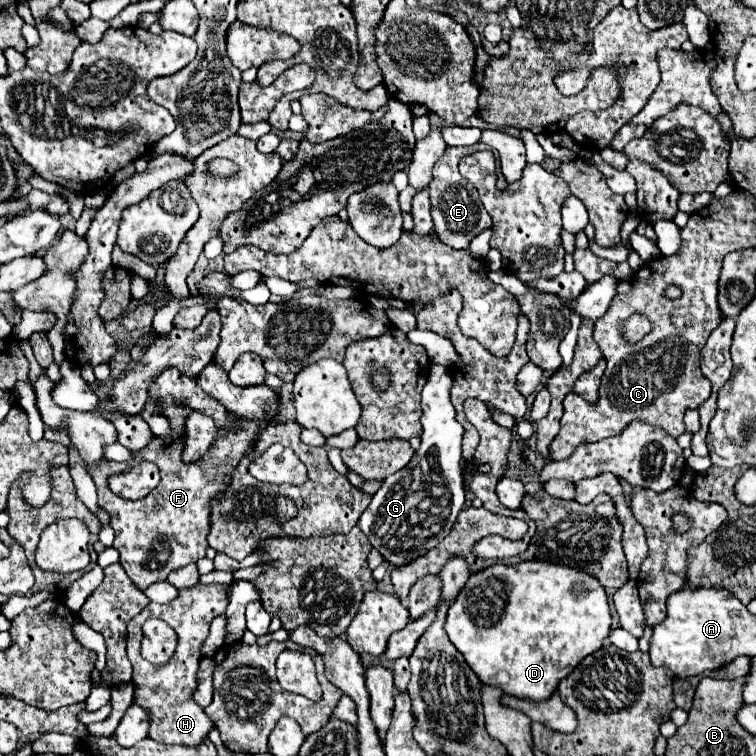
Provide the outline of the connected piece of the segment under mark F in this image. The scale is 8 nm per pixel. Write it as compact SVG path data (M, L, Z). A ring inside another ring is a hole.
M166 369L160 377L156 377L148 385L150 401L160 405L160 415L164 415L172 427L170 435L166 437L154 437L144 449L134 451L134 461L102 461L98 465L88 465L88 473L92 475L96 487L98 487L98 507L104 509L110 515L110 527L114 529L114 549L120 553L120 565L128 573L128 577L134 581L138 589L146 589L148 585L156 581L164 581L170 571L184 567L188 563L196 563L198 559L206 557L206 537L210 533L210 515L212 515L212 501L220 499L220 495L226 493L228 485L232 483L230 475L224 475L220 469L226 465L236 467L240 459L254 447L258 435L276 419L276 413L268 411L266 419L260 421L242 421L234 413L230 413L222 403L218 403L214 397L206 395L194 379L180 375L180 371ZM190 411L200 411L214 419L220 435L216 435L214 443L208 449L208 455L204 455L198 461L184 463L182 461L182 449L184 449L184 431L186 431L186 419ZM152 461L162 471L162 479L152 491L152 495L140 499L140 501L128 501L120 499L118 495L112 495L108 491L108 473L114 471L126 471L128 467L134 467L136 463Z

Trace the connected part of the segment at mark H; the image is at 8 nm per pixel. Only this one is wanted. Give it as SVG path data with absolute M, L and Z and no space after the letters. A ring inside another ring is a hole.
M198 583L196 587L178 591L178 597L172 603L166 603L166 605L148 603L148 607L128 623L126 651L128 651L128 659L134 667L134 681L136 681L134 703L140 705L142 709L146 709L150 715L150 731L148 731L150 739L168 743L168 745L196 747L208 737L210 729L214 727L212 719L192 699L192 691L196 689L196 667L200 663L200 647L202 647L204 639L208 637L210 621L214 617L220 617L226 613L228 589L230 589L230 585ZM150 617L158 617L158 619L170 623L170 627L178 633L176 653L170 657L170 661L166 665L152 665L140 655L142 623Z

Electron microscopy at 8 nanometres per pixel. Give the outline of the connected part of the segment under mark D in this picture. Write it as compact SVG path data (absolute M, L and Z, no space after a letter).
M522 561L516 565L498 563L472 573L450 605L446 619L450 641L482 683L500 687L514 697L536 701L548 699L558 683L568 677L584 657L596 653L608 637L610 627L610 605L602 583L590 573L546 561Z

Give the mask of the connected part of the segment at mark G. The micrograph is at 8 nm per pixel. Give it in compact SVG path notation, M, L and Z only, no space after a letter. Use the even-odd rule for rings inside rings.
M432 365L428 381L422 389L422 443L414 453L414 459L388 479L374 493L372 503L362 513L358 527L368 535L374 549L378 549L394 567L412 563L416 557L426 555L444 535L452 529L458 513L464 507L464 483L462 483L462 425L456 421L456 411L450 403L452 379L444 365ZM432 499L434 527L422 527L430 511L422 511L422 503Z

